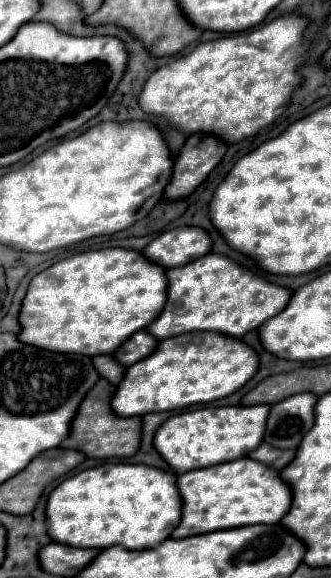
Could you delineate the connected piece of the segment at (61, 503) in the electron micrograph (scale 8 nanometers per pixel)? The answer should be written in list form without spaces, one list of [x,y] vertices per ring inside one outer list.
[[[103,463],[93,469],[85,469],[65,479],[51,491],[47,501],[47,527],[49,535],[57,543],[73,547],[105,549],[111,545],[123,545],[127,549],[153,547],[173,533],[173,527],[181,521],[181,497],[177,493],[177,477],[169,471],[153,469],[147,465],[131,463]]]

